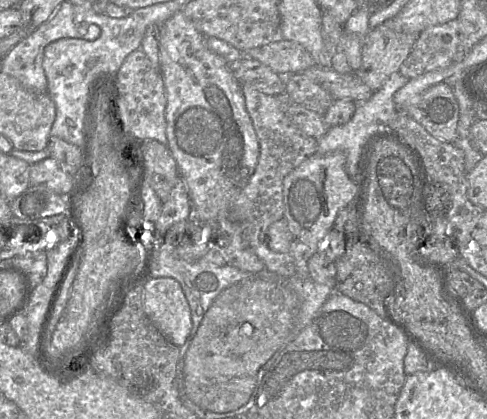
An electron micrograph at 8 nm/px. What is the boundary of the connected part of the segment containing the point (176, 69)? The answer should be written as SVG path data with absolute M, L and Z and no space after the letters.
M179 10L167 19L160 30L159 51L160 51L160 72L163 78L165 92L166 92L166 135L167 146L177 162L180 176L183 179L188 195L192 204L192 212L201 221L217 221L219 213L225 210L233 200L233 198L247 185L250 177L253 175L259 155L260 147L252 120L247 112L245 106L244 95L241 90L241 85L234 77L232 67L218 54L214 53L207 47L207 38L202 35L193 25L193 23Z

